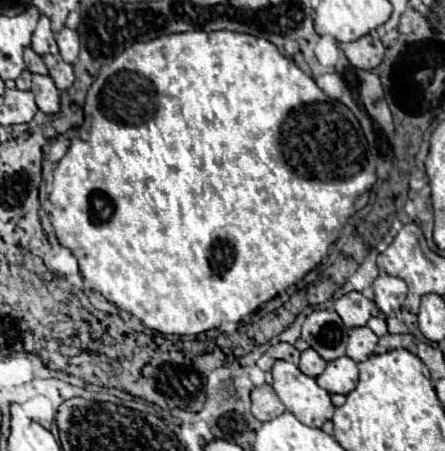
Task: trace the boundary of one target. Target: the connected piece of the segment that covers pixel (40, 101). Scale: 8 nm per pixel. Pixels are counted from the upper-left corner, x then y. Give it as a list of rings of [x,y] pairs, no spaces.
[[[36,74],[32,80],[32,94],[36,96],[36,104],[46,114],[60,112],[60,90],[56,88],[50,76]]]

